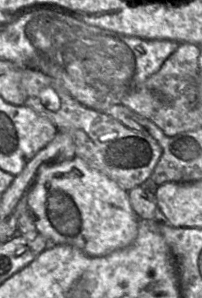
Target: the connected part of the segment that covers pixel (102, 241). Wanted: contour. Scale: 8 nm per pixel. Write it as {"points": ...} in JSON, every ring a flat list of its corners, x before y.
{"points":[[77,156,58,164,42,166,27,196,27,204,34,214,37,232,44,236,50,245,70,245,91,257,107,256,128,247,138,233,139,218,131,207,128,191]]}

